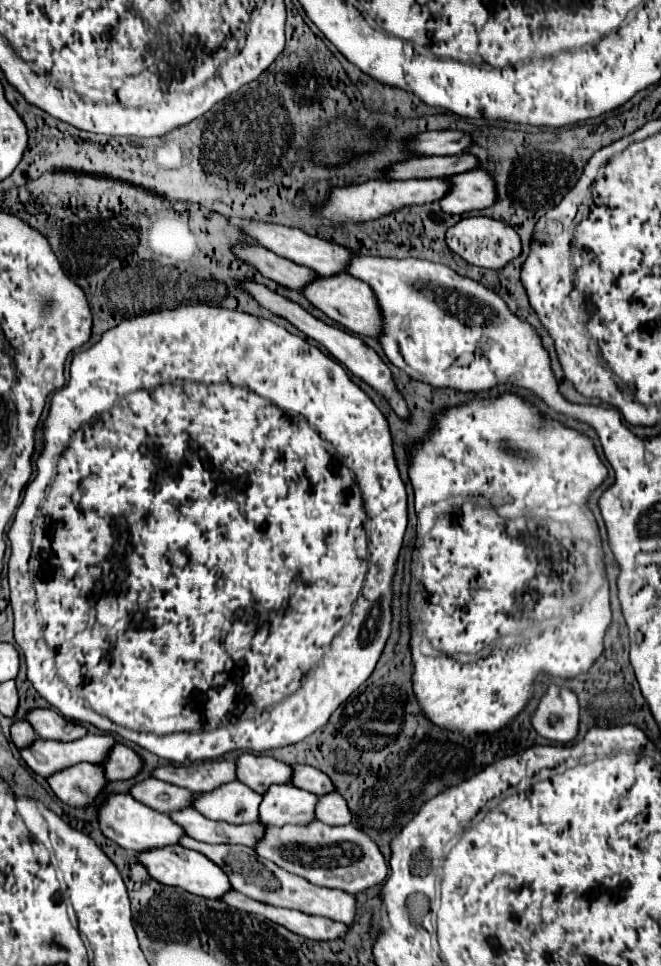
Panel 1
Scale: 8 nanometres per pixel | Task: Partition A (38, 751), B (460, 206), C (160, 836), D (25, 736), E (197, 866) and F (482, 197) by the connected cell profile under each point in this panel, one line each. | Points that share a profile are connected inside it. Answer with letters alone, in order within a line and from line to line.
A
B F
C
D
E

